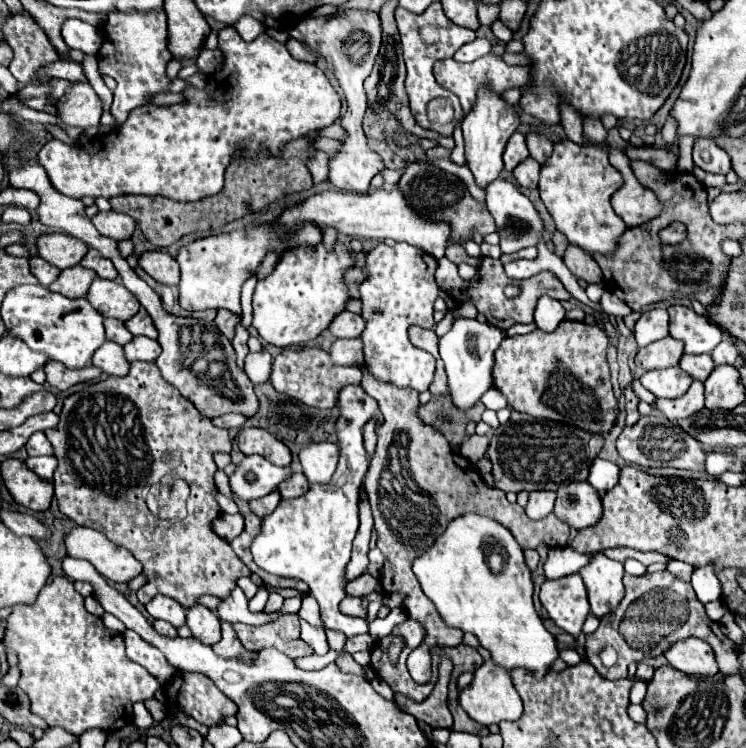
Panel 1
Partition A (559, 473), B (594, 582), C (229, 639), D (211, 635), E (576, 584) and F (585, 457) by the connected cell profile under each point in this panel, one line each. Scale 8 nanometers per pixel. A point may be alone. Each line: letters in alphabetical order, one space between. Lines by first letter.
A F
B
C
D
E

